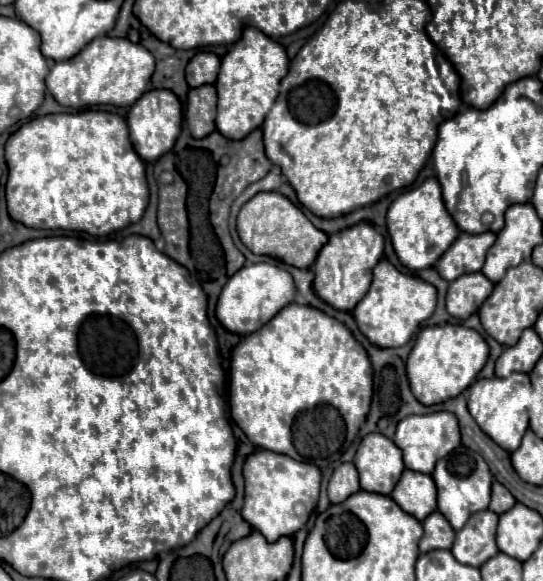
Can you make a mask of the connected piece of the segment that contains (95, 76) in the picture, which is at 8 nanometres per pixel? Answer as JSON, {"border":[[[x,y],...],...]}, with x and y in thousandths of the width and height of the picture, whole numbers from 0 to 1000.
{"border":[[[177,64],[144,95],[99,108],[85,133],[85,150],[110,181],[243,181],[273,153],[284,126],[284,95],[236,67]]]}

